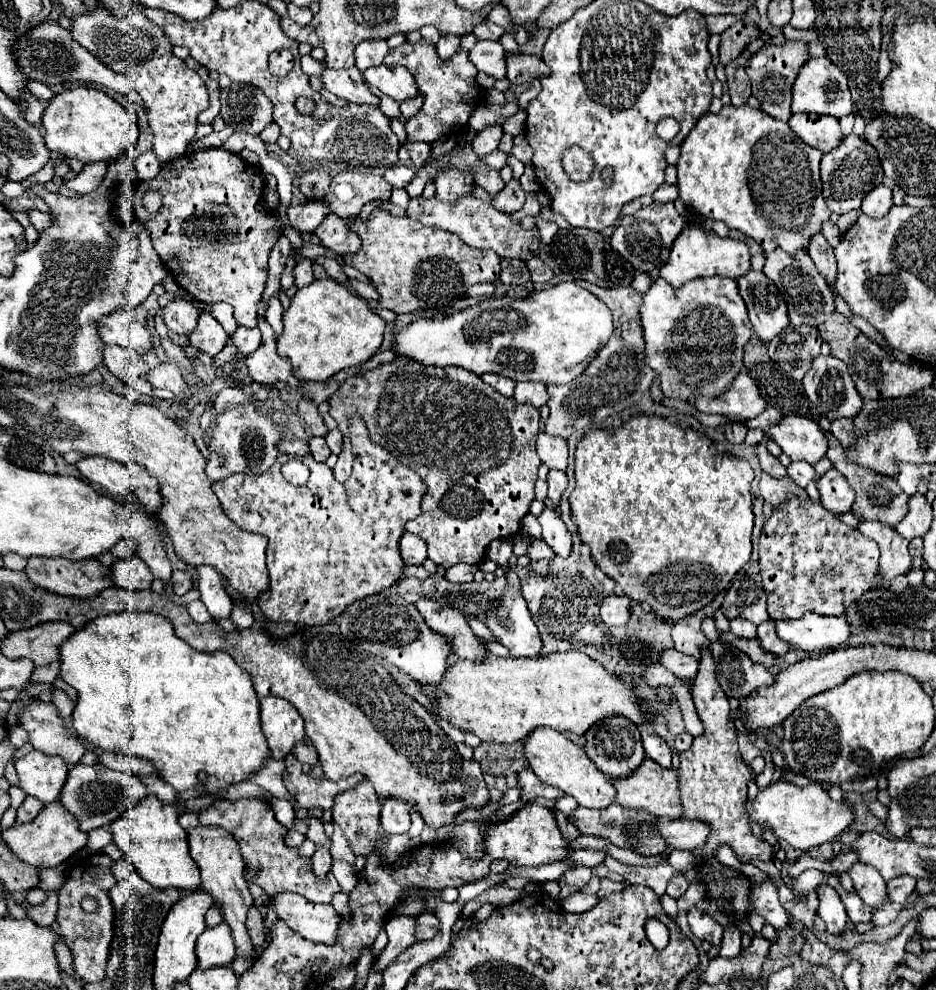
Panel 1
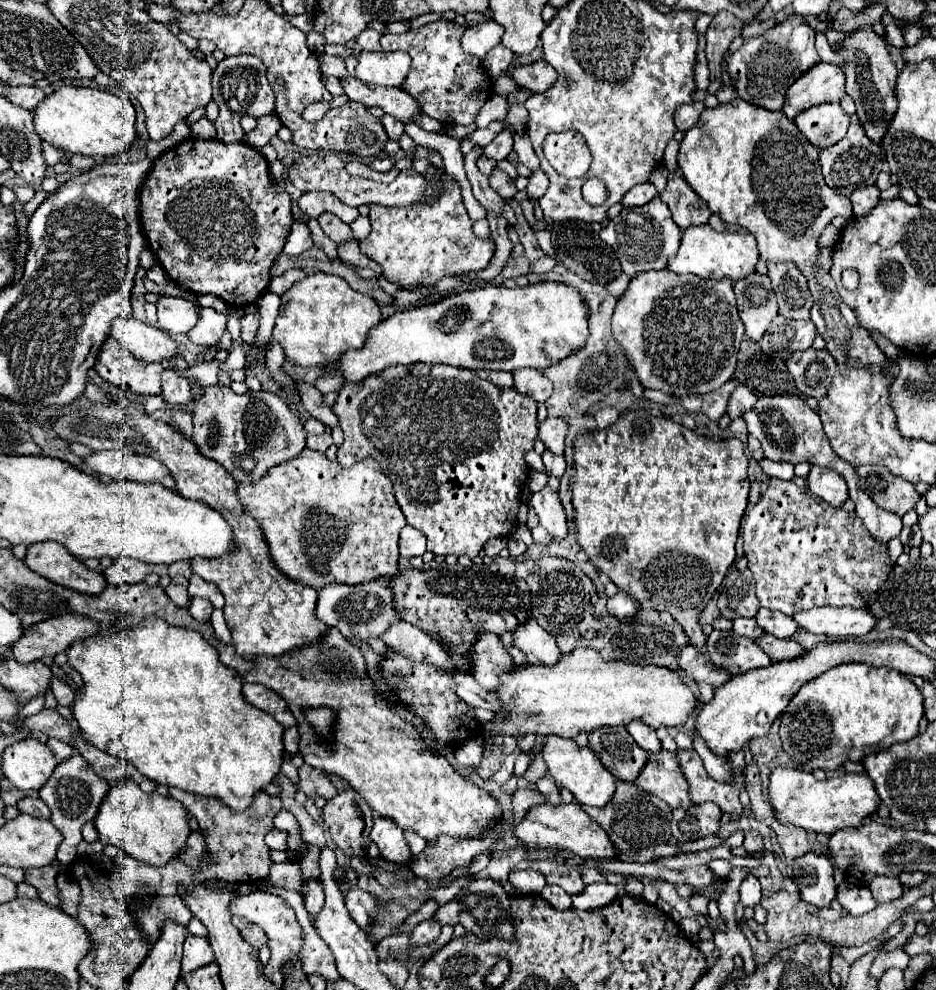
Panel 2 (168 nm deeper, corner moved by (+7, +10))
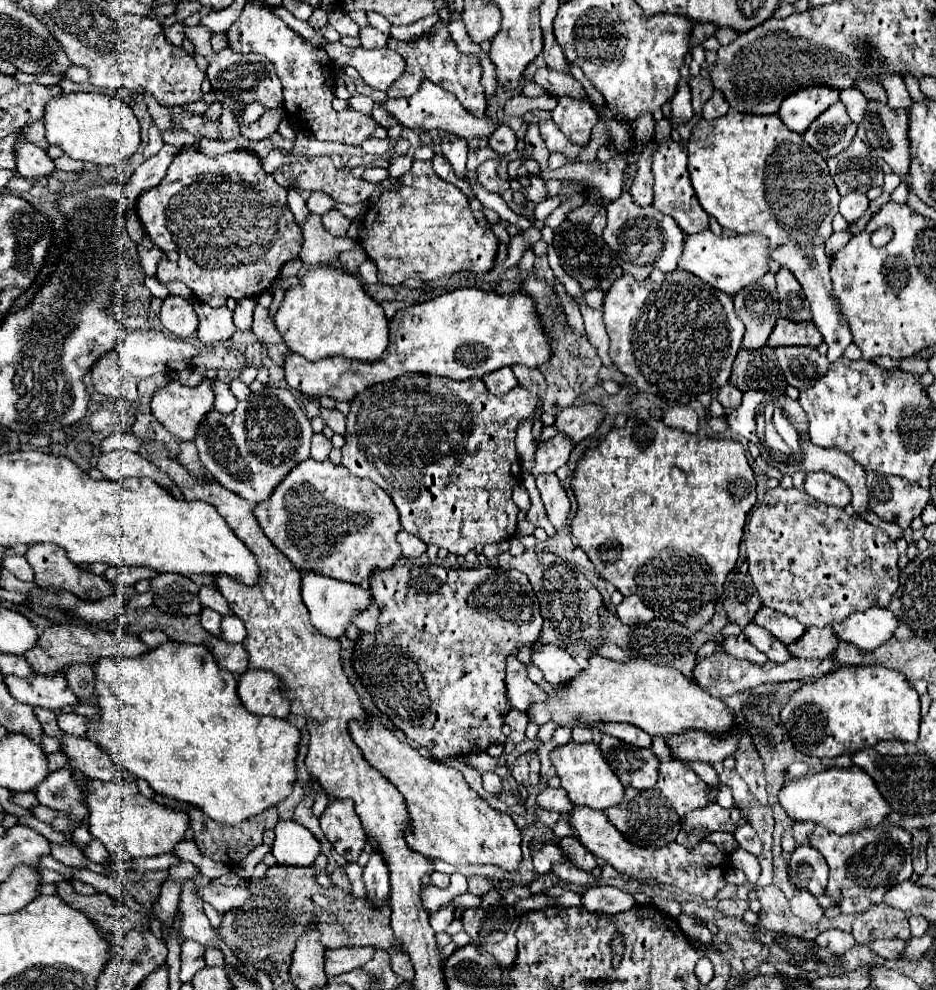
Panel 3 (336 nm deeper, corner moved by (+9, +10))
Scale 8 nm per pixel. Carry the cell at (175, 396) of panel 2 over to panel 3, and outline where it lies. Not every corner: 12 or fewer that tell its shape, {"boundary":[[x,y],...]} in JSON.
{"boundary":[[212,379],[176,381],[152,397],[158,423],[192,441],[214,405]]}

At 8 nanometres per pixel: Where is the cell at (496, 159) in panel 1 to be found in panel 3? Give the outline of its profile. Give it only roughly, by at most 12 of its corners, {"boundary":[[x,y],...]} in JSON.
{"boundary":[[508,125],[498,127],[490,137],[500,157],[516,149],[516,135]]}

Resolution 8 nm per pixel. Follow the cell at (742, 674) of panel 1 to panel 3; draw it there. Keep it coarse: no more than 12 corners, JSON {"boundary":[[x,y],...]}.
{"boundary":[[744,633],[728,637],[726,653],[764,665],[766,655],[746,639]]}

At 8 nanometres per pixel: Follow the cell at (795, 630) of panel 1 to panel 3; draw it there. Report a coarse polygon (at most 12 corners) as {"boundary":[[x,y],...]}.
{"boundary":[[890,609],[852,613],[832,629],[842,641],[874,651],[900,623]]}

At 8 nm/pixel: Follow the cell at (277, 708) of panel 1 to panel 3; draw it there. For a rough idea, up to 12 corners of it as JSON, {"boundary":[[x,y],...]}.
{"boundary":[[272,671],[238,677],[242,705],[286,719],[290,699]]}

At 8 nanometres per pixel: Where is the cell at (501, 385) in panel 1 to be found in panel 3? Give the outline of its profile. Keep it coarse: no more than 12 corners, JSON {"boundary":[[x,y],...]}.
{"boundary":[[510,367],[482,377],[492,395],[508,393],[518,385]]}

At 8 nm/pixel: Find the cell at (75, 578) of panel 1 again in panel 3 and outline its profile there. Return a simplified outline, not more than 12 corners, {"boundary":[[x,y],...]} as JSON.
{"boundary":[[52,543],[30,545],[26,559],[44,589],[84,601],[116,595],[102,575],[74,565]]}

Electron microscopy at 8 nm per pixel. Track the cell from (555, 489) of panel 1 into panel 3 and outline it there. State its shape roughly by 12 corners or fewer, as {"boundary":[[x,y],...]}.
{"boundary":[[562,433],[536,451],[532,475],[554,473],[568,461],[574,441]]}

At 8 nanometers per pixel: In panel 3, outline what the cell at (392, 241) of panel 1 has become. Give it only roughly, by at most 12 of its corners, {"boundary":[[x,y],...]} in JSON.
{"boundary":[[414,161],[360,245],[390,287],[494,267],[498,237]]}

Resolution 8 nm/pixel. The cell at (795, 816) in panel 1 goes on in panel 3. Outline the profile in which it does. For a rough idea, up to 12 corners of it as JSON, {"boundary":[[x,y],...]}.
{"boundary":[[858,765],[788,781],[778,799],[792,819],[838,835],[890,813]]}

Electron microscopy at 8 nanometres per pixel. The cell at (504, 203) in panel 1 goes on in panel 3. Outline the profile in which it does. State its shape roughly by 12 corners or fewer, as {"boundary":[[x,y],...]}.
{"boundary":[[488,159],[476,169],[478,183],[504,193],[510,185],[498,177],[500,159]]}

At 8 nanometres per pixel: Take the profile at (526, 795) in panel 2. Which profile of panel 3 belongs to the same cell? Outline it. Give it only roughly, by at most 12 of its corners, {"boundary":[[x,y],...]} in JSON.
{"boundary":[[544,789],[538,805],[546,811],[570,815],[574,805],[566,791]]}

